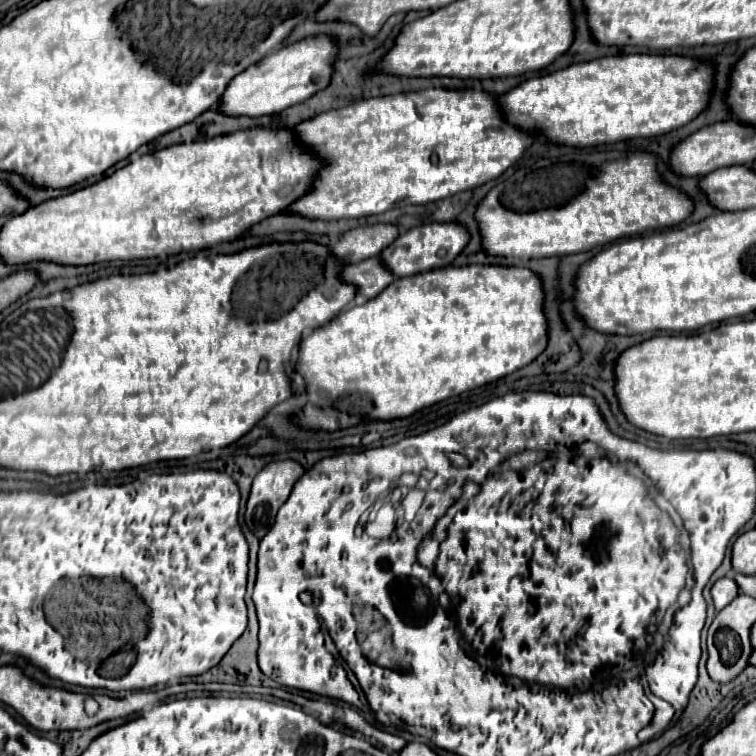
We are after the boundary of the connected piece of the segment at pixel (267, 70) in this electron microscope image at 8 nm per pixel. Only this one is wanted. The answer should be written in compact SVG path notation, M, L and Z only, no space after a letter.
M328 36L304 38L296 44L282 46L278 52L266 54L262 60L248 66L248 70L236 74L236 78L228 82L224 94L220 96L216 110L232 118L238 116L260 118L260 116L280 114L282 110L308 100L312 94L328 86L332 74L332 62L336 60L336 54L338 54L338 46Z

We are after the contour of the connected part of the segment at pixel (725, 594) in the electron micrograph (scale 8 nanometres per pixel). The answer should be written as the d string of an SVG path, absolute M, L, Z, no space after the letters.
M720 578L712 588L710 588L710 594L712 594L712 600L714 600L714 608L716 612L722 610L724 606L728 606L736 596L738 596L738 586L732 578Z

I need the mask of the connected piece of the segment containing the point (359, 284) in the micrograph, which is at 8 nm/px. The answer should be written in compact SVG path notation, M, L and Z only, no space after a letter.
M374 256L360 264L344 266L344 282L356 282L356 294L370 300L392 282L392 274L380 264L380 256Z

